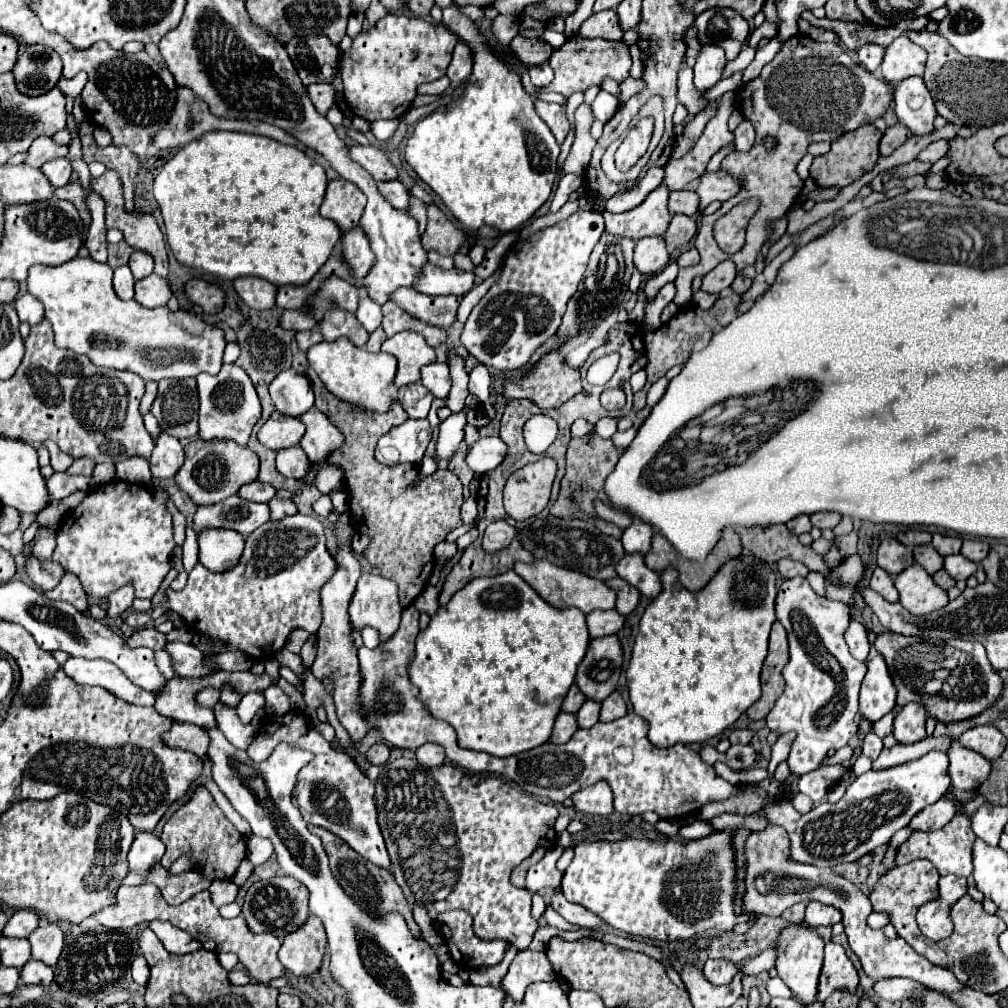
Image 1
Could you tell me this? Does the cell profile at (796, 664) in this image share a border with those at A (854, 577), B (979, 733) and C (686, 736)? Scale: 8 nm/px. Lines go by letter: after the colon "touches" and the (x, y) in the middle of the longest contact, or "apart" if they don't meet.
A: touches (840, 601)
B: apart
C: touches (774, 604)

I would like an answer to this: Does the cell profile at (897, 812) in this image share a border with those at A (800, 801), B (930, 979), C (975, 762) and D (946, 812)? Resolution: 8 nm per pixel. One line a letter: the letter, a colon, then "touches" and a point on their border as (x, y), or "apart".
A: touches (800, 812)
B: touches (790, 846)
C: touches (948, 769)
D: touches (923, 808)

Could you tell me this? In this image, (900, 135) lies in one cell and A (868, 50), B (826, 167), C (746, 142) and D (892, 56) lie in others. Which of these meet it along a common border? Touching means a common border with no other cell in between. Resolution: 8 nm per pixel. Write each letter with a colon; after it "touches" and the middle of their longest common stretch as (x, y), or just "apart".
A: apart
B: touches (879, 145)
C: apart
D: apart

